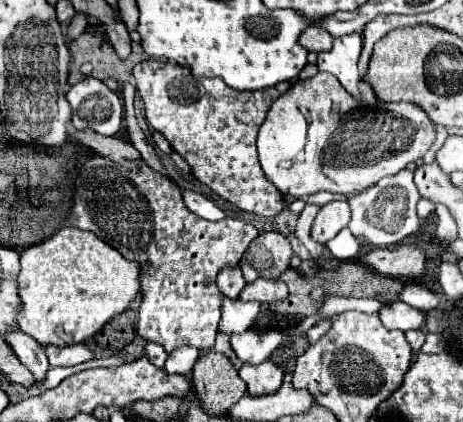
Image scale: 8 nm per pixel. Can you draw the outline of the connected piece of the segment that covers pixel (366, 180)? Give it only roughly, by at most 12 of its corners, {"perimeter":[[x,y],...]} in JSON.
{"perimeter":[[318,72],[258,130],[272,184],[352,194],[418,162],[436,128]]}

